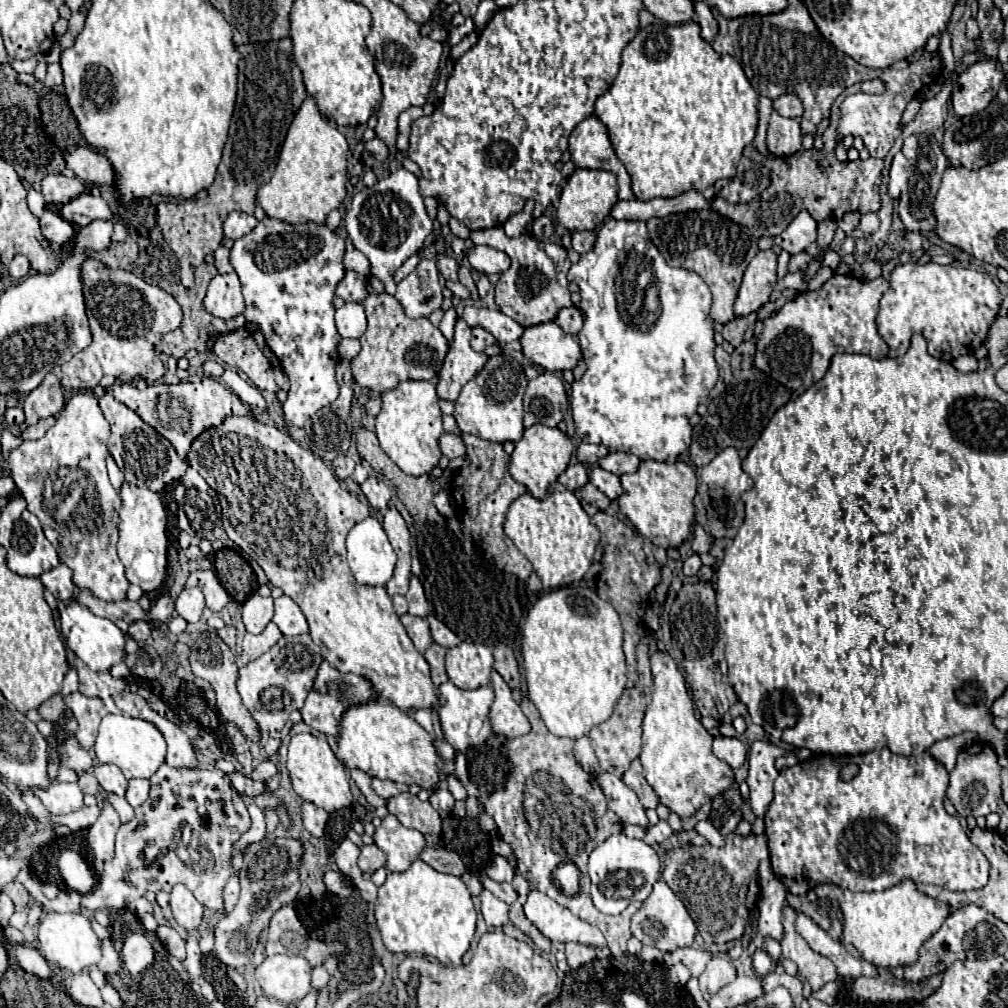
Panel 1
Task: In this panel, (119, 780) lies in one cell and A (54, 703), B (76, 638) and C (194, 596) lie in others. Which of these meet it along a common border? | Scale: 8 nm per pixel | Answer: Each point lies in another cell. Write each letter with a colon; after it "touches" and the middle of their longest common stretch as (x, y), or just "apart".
A: apart
B: apart
C: apart

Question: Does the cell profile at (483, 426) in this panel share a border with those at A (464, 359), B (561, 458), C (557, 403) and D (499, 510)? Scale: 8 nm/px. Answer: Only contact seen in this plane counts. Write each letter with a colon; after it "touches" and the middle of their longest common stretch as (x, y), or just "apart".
A: touches (471, 379)
B: touches (521, 436)
C: touches (523, 404)
D: touches (482, 438)

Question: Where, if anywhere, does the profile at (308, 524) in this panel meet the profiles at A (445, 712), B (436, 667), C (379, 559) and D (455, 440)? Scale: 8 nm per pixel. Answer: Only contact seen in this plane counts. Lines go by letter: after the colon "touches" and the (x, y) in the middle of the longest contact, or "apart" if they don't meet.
A: touches (439, 698)
B: touches (429, 671)
C: touches (347, 559)
D: apart

